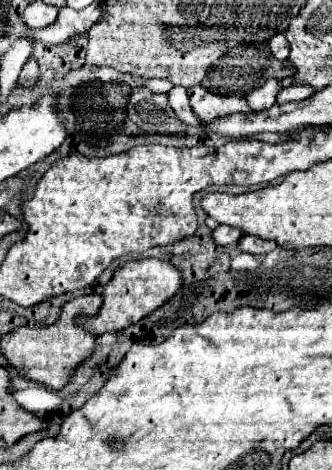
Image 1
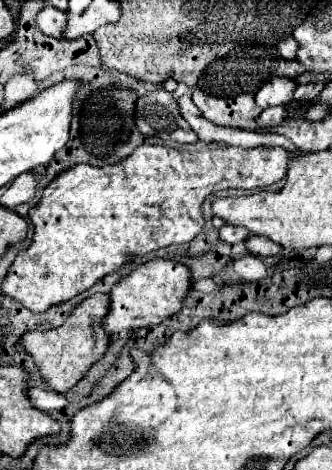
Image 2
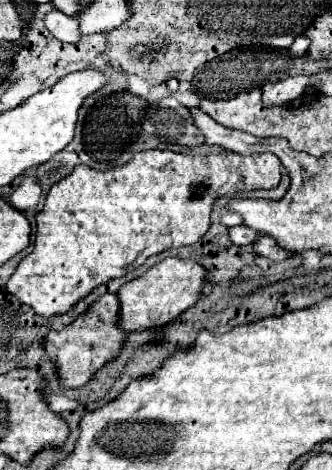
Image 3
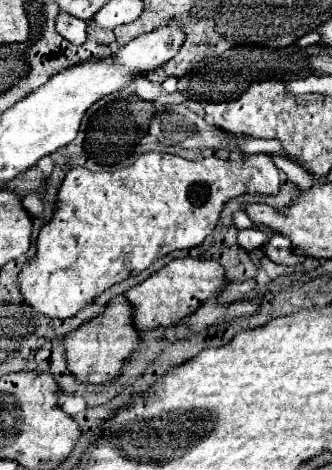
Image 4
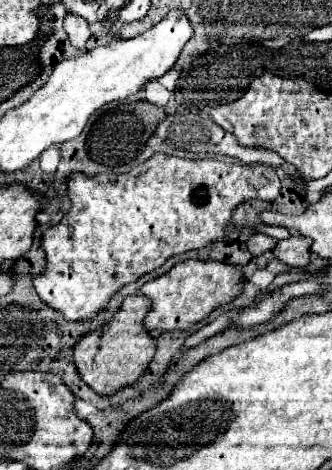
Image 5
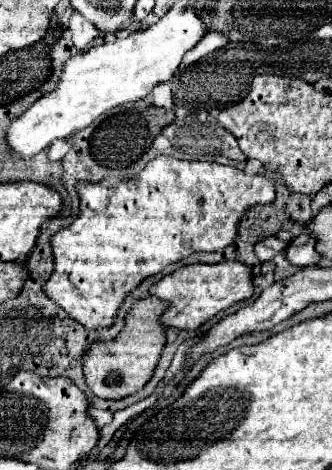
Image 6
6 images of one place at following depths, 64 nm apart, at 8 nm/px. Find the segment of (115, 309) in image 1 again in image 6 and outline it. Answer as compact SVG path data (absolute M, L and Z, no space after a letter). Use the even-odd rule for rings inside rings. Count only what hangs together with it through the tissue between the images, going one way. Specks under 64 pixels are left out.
M224 260L220 264L186 264L180 266L174 274L164 276L160 282L150 286L150 296L160 298L168 304L160 324L164 328L180 328L180 330L196 330L214 318L218 312L230 308L232 304L246 300L252 296L252 274L250 268L236 260Z

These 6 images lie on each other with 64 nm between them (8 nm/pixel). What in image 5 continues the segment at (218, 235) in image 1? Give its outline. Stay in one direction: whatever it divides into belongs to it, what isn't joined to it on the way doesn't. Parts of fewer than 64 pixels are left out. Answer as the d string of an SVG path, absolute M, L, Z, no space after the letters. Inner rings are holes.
M252 234L250 240L246 242L246 248L248 248L248 252L250 252L252 256L258 256L258 254L262 254L262 252L272 250L274 244L276 244L276 240L270 238L270 236L264 236L264 234Z

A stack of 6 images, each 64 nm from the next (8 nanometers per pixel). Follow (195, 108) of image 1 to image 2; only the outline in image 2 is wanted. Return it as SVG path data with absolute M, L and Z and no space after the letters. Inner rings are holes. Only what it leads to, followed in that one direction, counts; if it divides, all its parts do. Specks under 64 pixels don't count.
M194 88L192 102L212 124L258 130L258 126L254 124L254 118L262 110L254 104L254 94L238 94L236 98L216 98L202 92L200 88Z

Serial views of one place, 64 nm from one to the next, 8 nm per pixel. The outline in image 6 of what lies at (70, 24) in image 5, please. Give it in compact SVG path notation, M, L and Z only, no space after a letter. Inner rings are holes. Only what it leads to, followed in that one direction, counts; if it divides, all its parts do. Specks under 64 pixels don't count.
M74 12L70 16L68 30L70 30L70 36L72 36L72 44L78 50L84 50L98 36L98 28L94 24L90 24L88 20L84 20L78 12Z

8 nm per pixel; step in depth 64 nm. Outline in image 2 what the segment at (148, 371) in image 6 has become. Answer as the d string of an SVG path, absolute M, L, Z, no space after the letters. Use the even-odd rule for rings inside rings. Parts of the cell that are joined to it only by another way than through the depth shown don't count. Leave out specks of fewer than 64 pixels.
M94 294L80 302L60 328L48 332L26 332L20 336L20 350L32 356L42 380L56 392L70 390L84 372L106 352L108 332L102 330L102 318L108 312L108 294Z

